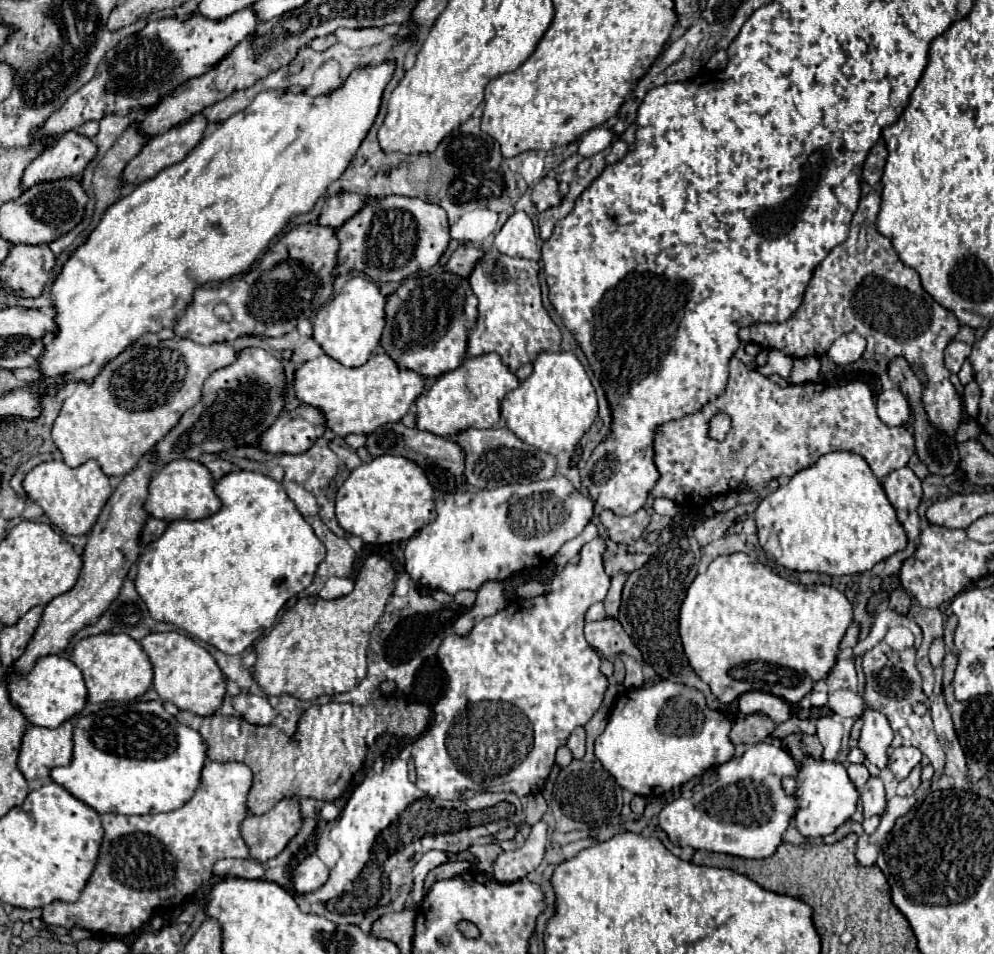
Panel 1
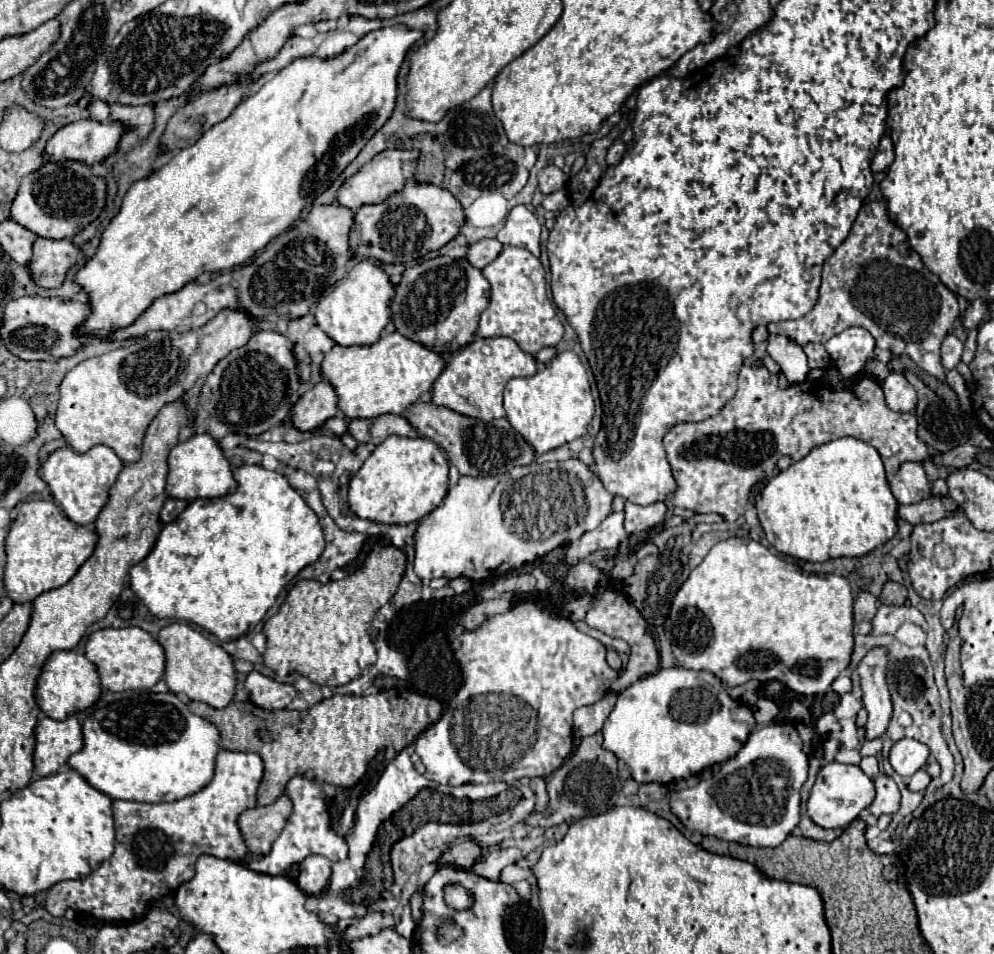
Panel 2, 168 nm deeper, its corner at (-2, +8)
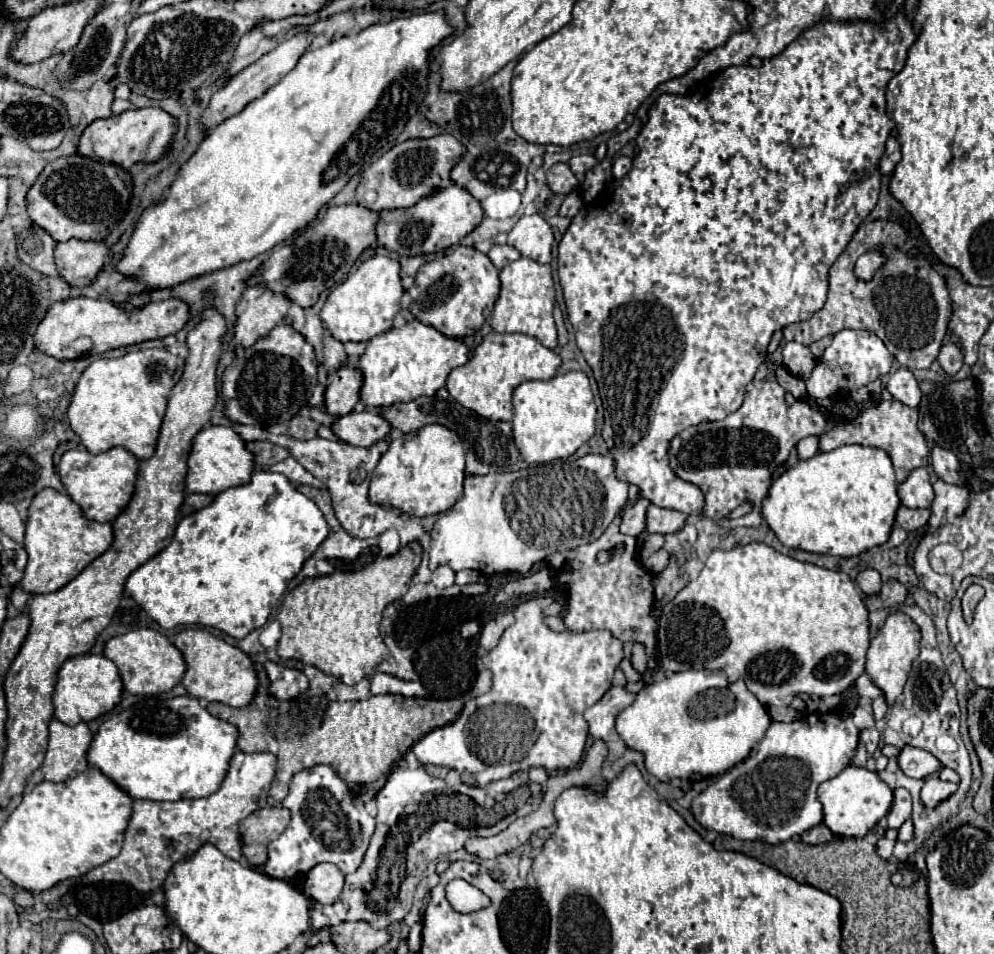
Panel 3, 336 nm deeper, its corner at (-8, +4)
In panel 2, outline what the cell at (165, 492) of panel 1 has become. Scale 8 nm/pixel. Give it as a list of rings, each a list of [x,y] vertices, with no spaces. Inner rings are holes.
[[[193,434],[189,440],[179,442],[171,452],[169,452],[169,474],[167,474],[167,486],[165,494],[169,498],[177,500],[197,500],[197,498],[221,498],[231,494],[237,488],[237,482],[233,480],[233,472],[229,462],[225,460],[219,444],[209,438],[209,434]]]

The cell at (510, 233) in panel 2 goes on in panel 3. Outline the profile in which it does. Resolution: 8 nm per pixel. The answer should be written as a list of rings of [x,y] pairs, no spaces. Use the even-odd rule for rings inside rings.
[[[541,214],[521,216],[521,220],[507,234],[507,244],[515,246],[521,256],[533,258],[539,264],[551,262],[553,230]]]

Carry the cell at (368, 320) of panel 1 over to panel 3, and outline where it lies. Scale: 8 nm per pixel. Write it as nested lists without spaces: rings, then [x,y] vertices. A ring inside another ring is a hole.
[[[371,256],[361,266],[347,276],[329,296],[321,310],[323,326],[339,342],[367,342],[377,334],[387,332],[393,326],[395,314],[401,310],[403,286],[401,286],[401,266],[399,260],[389,256]]]

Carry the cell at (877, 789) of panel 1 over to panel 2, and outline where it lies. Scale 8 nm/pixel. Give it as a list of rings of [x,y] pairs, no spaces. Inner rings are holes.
[[[877,774],[877,776],[873,778],[873,784],[875,784],[875,792],[877,792],[877,794],[875,794],[873,804],[869,806],[869,812],[871,812],[873,816],[897,812],[901,794],[899,794],[899,788],[897,788],[897,784],[893,782],[893,778],[889,778],[889,776],[885,776],[885,774]]]

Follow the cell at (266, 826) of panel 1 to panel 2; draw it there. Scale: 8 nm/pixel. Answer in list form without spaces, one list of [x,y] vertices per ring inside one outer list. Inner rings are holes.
[[[287,794],[279,796],[269,806],[255,806],[245,810],[237,824],[245,838],[245,844],[251,854],[265,856],[271,850],[271,844],[283,832],[289,816],[293,812],[293,804]]]

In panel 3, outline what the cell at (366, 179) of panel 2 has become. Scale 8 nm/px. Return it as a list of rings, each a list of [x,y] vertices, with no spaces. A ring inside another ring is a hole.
[[[437,134],[431,138],[413,138],[401,144],[395,144],[385,152],[377,162],[367,166],[361,174],[357,186],[355,202],[371,210],[391,210],[391,208],[409,208],[421,198],[443,190],[451,184],[449,172],[463,158],[465,146],[451,134]]]

